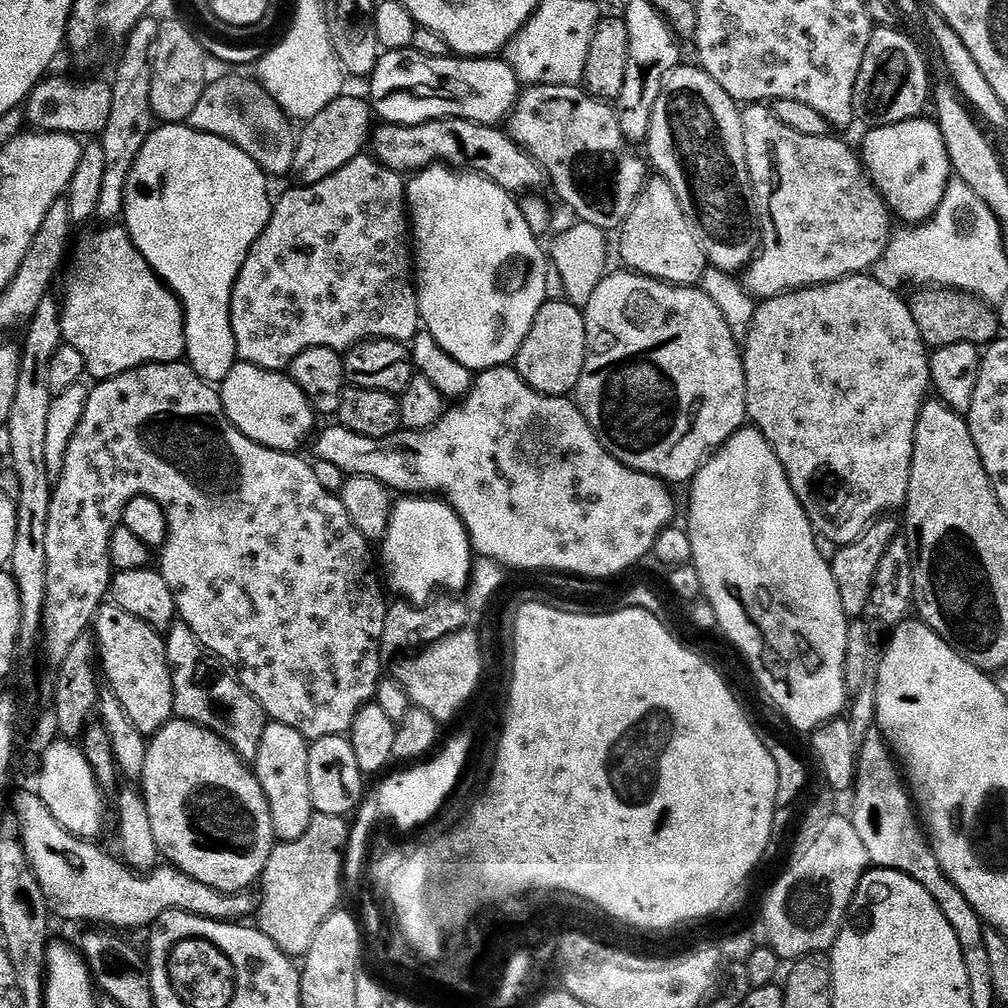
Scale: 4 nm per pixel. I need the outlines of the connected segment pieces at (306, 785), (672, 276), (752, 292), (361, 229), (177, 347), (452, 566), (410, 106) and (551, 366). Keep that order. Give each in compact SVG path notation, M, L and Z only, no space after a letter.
M275 722L264 725L264 733L254 761L254 771L266 794L276 840L280 842L300 839L302 834L310 829L314 809L310 798L309 743L308 737L298 734L294 726Z
M659 174L645 184L638 202L634 202L634 210L630 210L630 218L626 218L618 230L618 236L623 267L640 276L649 276L664 284L696 286L710 267L689 213L682 210L674 186Z
M764 104L747 105L741 111L740 117L742 118L742 134L746 142L746 166L750 170L750 178L752 179L752 198L756 215L760 221L760 251L742 273L743 288L748 292L748 295L757 301L769 300L782 295L783 292L797 292L800 288L813 288L819 284L829 284L847 276L859 276L875 269L877 261L884 256L884 252L888 248L888 241L891 240L894 231L894 217L888 210L887 202L880 197L879 190L869 180L857 149L855 152L850 145L835 140L835 135L832 134L826 136L798 134L798 130L790 130L790 126L778 122L771 107Z
M361 154L346 162L342 170L314 182L314 186L292 186L281 200L277 199L272 206L272 217L262 230L258 242L246 254L246 262L236 279L232 291L232 329L236 343L236 355L243 363L253 364L271 372L284 372L302 354L302 350L311 348L329 348L338 353L361 344L363 340L399 340L411 342L416 333L421 331L420 303L416 297L414 279L414 248L410 243L410 213L406 203L406 180L401 173L387 168L385 164L368 154Z
M100 226L97 232L82 237L76 244L76 258L66 280L69 300L62 304L66 313L62 318L64 341L82 355L85 373L93 381L109 380L144 364L177 363L185 357L184 308L148 265L127 227Z
M408 494L397 499L382 547L387 587L401 592L411 604L423 606L440 593L463 593L472 577L474 553L466 526L447 500L435 495Z
M415 47L403 48L397 52L385 51L376 61L376 69L370 77L372 111L383 123L418 126L431 120L458 118L479 124L500 126L512 114L512 108L522 91L520 79L503 58L457 58L455 55L427 56L416 52Z
M549 299L538 310L526 342L518 350L514 367L535 392L543 396L571 397L582 378L584 363L588 357L588 339L583 311L577 305L569 304L567 299Z

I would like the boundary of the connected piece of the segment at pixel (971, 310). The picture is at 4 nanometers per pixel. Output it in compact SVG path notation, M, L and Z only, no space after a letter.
M925 287L916 297L911 297L910 307L914 322L918 322L918 334L924 343L935 350L942 346L954 346L958 342L987 346L1001 335L1000 317L989 301L970 292L958 292L954 288Z

